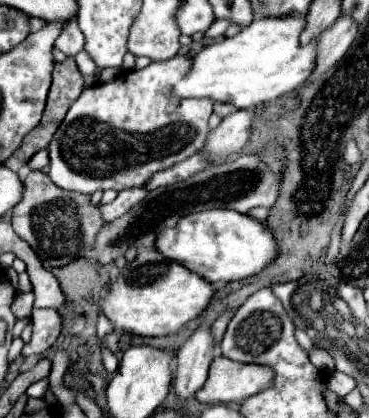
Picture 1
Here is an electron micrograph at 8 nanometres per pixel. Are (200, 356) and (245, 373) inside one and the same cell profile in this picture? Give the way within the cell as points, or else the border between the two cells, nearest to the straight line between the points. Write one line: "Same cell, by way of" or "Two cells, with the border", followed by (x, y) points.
Two cells, with the border (194, 397), (207, 381), (211, 362), (216, 354)

